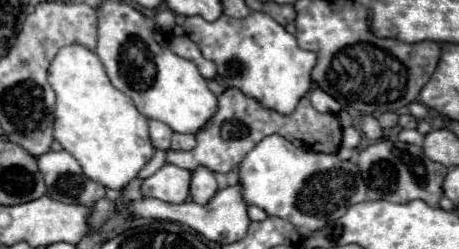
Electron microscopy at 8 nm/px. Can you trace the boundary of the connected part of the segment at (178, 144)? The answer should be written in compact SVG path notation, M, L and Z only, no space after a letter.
M173 133L173 141L171 141L171 149L181 149L181 151L189 151L195 147L195 135L191 133Z

